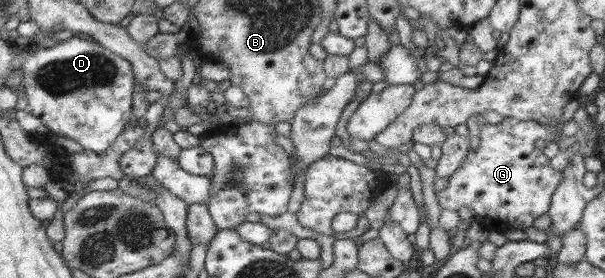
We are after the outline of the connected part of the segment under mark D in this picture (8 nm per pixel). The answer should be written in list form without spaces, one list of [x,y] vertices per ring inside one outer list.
[[[72,36],[51,48],[35,48],[23,58],[20,68],[20,90],[27,101],[26,110],[40,119],[48,129],[48,135],[63,136],[78,142],[84,150],[104,151],[128,124],[132,111],[134,74],[127,60],[103,49],[95,41],[89,42]]]

